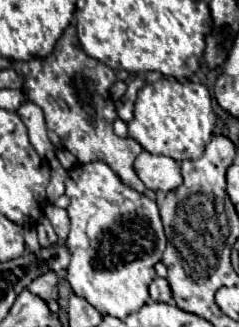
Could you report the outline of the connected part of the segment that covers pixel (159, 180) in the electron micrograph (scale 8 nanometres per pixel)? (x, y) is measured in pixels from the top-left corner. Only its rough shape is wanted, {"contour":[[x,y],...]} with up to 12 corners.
{"contour":[[147,151],[135,159],[139,179],[167,193],[183,181],[177,161]]}

